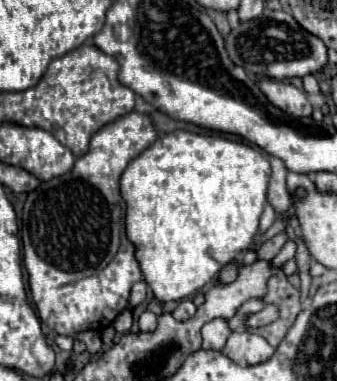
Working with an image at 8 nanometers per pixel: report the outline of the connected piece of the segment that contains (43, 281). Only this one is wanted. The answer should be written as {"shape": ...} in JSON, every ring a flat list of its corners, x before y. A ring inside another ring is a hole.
{"shape":[[130,112,118,118,116,122,106,124,100,132,96,132,90,140,90,150,74,162,70,172,58,178,52,178,48,182,42,182,36,190,28,194,24,202,22,232,20,232,22,242,24,242,24,266,30,274,30,290,32,290,32,298,36,302,38,314,42,322,56,334,74,338,78,332,84,332,90,328,104,330,126,308,130,286,140,278,140,268,134,258,134,246,128,242,125,234,121,237,120,245,120,214,122,214,120,200,122,196,102,194,102,190,120,190,118,182,120,182,124,168,134,158,138,158,154,140,156,140,156,132,154,132,150,116]]}

